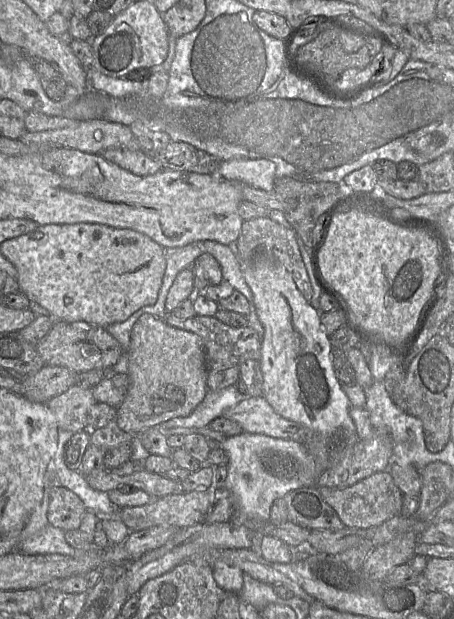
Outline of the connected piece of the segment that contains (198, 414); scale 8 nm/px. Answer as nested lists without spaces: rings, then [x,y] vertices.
[[[235,385],[217,391],[207,391],[202,402],[186,417],[176,417],[158,426],[158,430],[166,437],[174,428],[201,428],[209,426],[223,412],[241,402],[246,395],[241,394]]]

